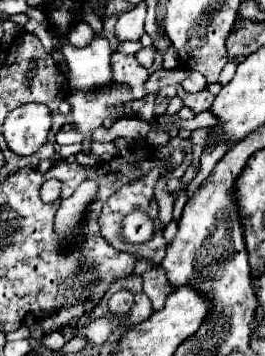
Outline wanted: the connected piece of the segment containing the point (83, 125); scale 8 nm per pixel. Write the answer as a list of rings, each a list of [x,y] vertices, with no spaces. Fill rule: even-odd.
[[[116,84],[110,92],[76,92],[76,90],[70,92],[68,102],[72,106],[72,124],[84,136],[82,140],[84,154],[90,154],[92,132],[98,126],[102,126],[102,122],[108,118],[106,106],[122,104],[130,110],[132,100],[134,100],[132,94],[126,92],[120,84]]]

